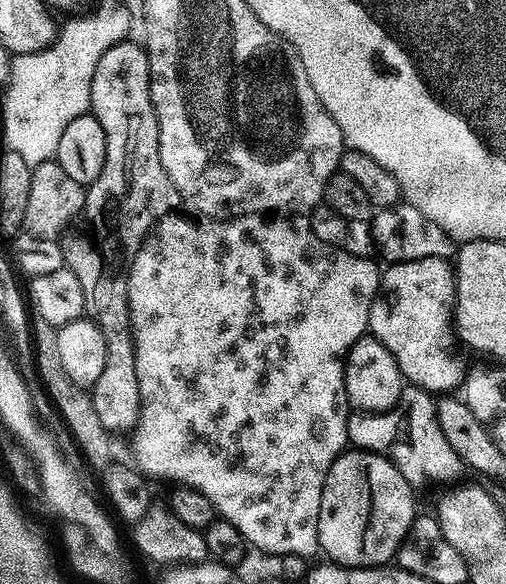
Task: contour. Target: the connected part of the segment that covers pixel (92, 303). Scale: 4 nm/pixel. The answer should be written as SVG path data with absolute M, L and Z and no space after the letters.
M122 41L99 57L95 65L95 77L91 77L91 97L89 105L91 114L103 125L103 133L107 137L107 153L103 173L93 183L88 184L85 193L85 210L83 212L83 230L89 234L87 241L81 241L77 233L64 244L65 266L79 277L79 286L83 288L85 315L96 323L103 333L103 341L107 345L107 361L103 365L103 373L99 373L99 381L91 389L95 413L99 421L110 433L117 433L123 427L132 428L137 419L137 408L141 404L138 396L137 378L133 357L133 334L129 329L129 298L127 297L128 279L117 285L117 291L111 291L111 285L101 285L103 275L99 275L99 255L95 255L97 226L91 217L97 217L109 199L117 199L113 191L121 191L121 151L125 151L125 131L121 131L121 123L129 123L129 119L141 119L137 111L129 111L129 107L121 107L121 103L153 103L149 96L149 57L140 42Z

